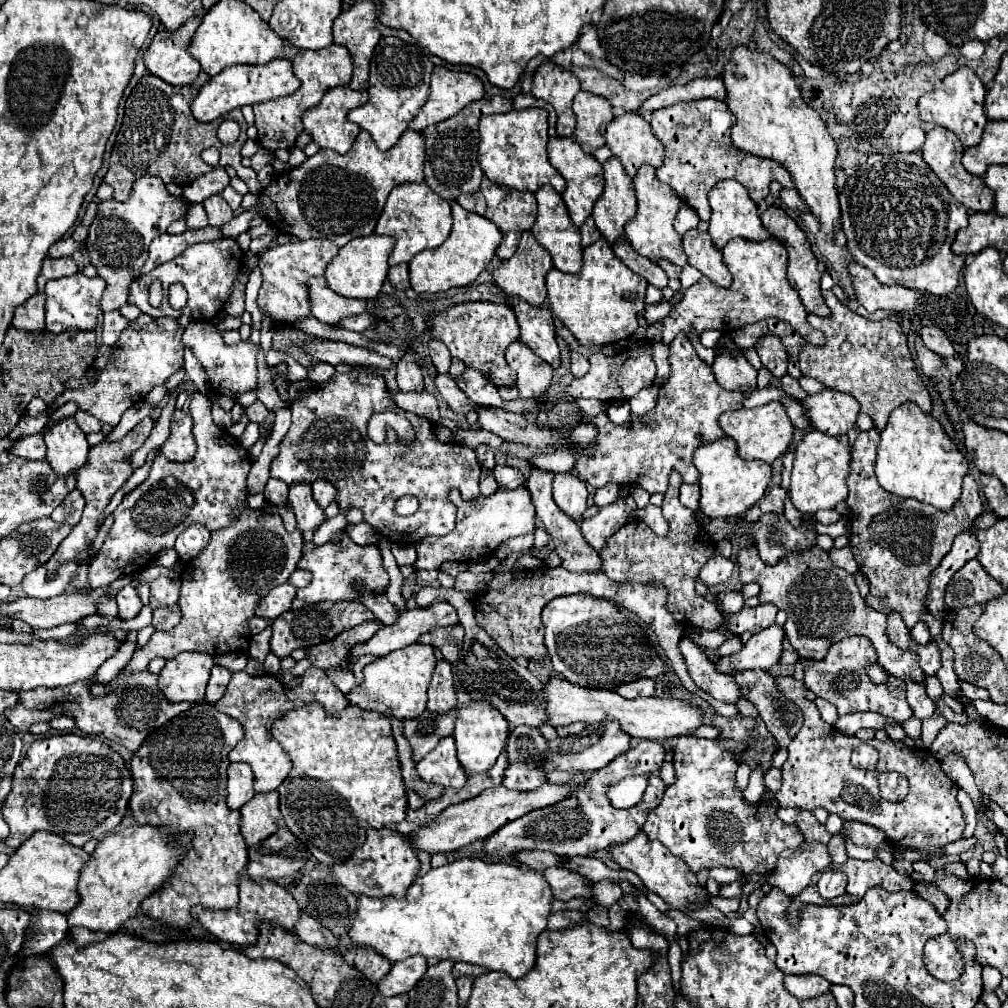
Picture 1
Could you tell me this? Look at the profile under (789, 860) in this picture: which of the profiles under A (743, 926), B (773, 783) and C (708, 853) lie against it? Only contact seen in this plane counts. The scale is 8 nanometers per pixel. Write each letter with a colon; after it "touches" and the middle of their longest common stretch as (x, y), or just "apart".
A: apart
B: apart
C: touches (779, 854)

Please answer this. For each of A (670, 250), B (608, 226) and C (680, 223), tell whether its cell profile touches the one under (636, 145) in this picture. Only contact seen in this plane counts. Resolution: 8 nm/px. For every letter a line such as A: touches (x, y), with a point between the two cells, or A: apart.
A: touches (642, 165)
B: touches (623, 167)
C: apart

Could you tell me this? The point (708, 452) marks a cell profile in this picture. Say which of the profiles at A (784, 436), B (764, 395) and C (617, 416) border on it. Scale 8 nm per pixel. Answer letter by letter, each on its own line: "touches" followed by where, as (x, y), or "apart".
A: touches (741, 457)
B: apart
C: apart

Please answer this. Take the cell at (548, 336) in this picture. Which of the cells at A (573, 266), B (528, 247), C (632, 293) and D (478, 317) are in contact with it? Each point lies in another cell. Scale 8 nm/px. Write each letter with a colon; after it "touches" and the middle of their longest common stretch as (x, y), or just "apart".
A: apart
B: touches (523, 300)
C: touches (551, 312)
D: touches (514, 317)

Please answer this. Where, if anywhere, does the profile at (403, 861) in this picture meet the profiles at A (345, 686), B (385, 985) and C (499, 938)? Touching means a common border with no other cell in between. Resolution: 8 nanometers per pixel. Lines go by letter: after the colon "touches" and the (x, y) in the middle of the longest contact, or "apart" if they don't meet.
A: apart
B: apart
C: touches (390, 894)

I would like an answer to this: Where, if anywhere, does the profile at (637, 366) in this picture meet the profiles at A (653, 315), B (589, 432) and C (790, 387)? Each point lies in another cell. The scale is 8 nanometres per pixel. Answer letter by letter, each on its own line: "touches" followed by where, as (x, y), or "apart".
A: apart
B: apart
C: apart

